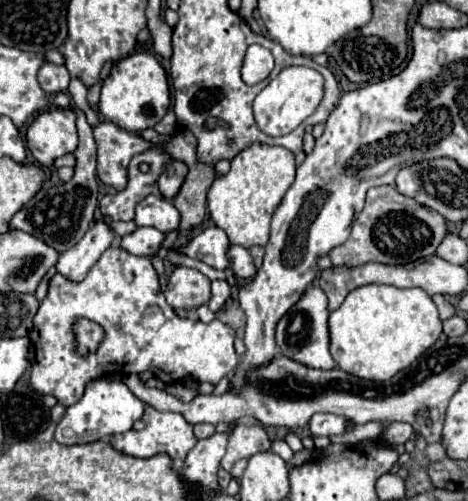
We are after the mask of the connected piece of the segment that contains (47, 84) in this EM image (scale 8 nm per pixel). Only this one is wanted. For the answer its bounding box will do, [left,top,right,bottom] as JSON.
[38,63,70,93]

